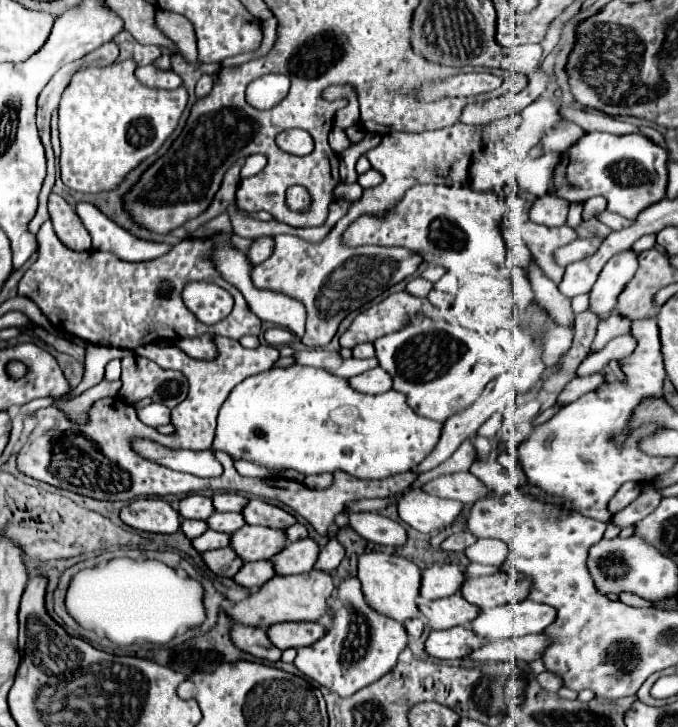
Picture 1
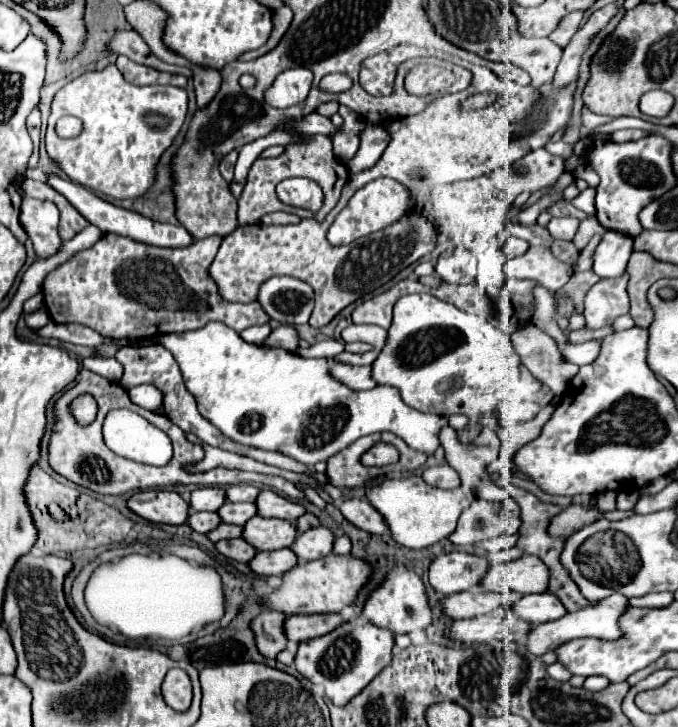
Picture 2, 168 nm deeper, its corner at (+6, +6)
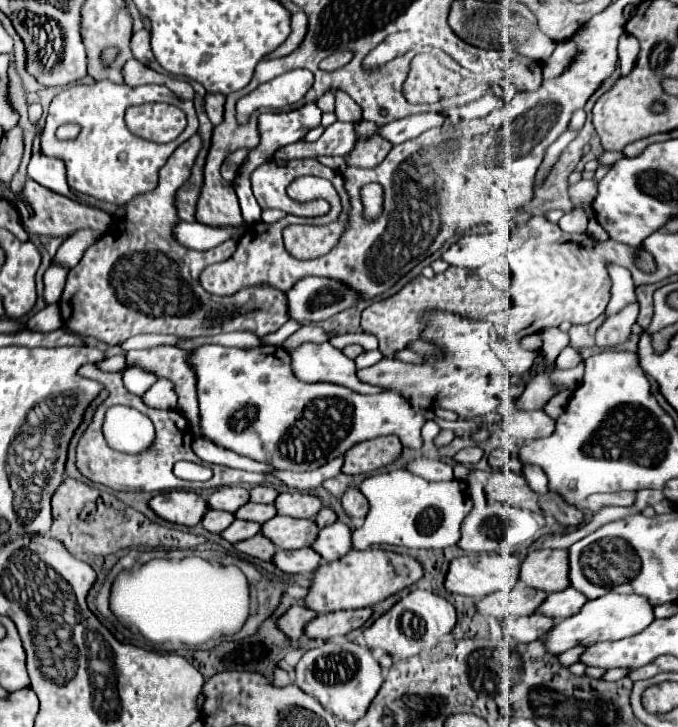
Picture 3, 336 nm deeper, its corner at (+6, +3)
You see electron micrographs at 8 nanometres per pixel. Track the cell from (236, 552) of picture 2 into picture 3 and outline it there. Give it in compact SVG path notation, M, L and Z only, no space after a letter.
M256 534L254 538L242 540L236 544L236 550L260 558L260 560L272 560L272 556L276 554L276 546L272 544L272 540L268 540L264 534Z

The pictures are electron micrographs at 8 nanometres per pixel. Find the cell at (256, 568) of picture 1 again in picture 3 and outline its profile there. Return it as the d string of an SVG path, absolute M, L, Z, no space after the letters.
M304 548L304 550L278 550L276 558L272 558L274 564L288 574L314 574L314 570L320 566L322 556L316 550Z

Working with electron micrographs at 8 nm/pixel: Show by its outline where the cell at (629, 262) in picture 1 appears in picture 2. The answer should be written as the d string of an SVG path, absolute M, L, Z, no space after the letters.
M628 275L606 279L602 277L592 285L584 297L584 317L586 325L598 329L602 325L612 325L618 315L628 313L628 293L626 293Z

